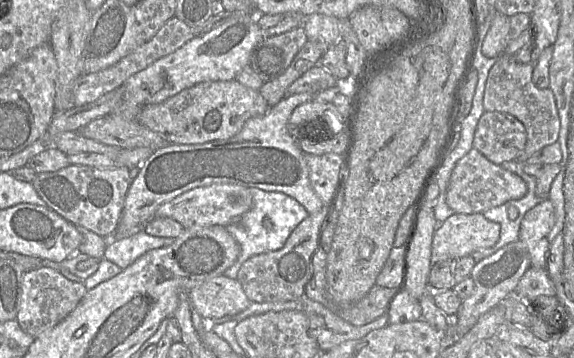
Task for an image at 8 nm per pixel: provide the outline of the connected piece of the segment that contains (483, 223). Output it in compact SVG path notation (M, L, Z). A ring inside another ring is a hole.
M454 213L437 224L432 241L432 262L471 255L473 252L492 247L500 236L500 225L487 220L483 214Z

